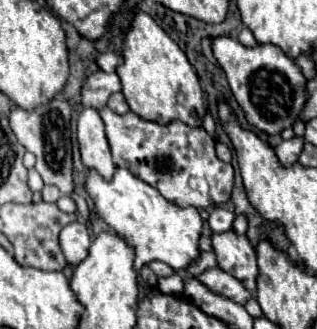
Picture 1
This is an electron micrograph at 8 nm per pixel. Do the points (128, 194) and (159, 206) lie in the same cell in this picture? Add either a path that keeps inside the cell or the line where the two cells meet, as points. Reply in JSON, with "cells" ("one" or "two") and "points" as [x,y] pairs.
{"cells":"one","points":[[147,202],[154,212]]}

